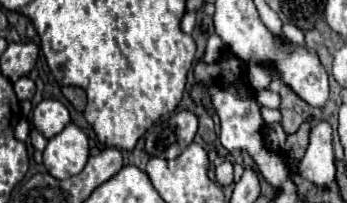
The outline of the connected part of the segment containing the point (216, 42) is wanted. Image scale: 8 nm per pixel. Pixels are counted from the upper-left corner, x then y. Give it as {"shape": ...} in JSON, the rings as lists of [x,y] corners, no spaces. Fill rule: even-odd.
{"shape":[[[214,32],[214,34],[208,38],[208,46],[206,46],[206,54],[204,54],[204,56],[206,56],[206,62],[218,60],[222,48],[224,48],[224,44],[222,44],[220,36],[216,36],[216,32]]]}

